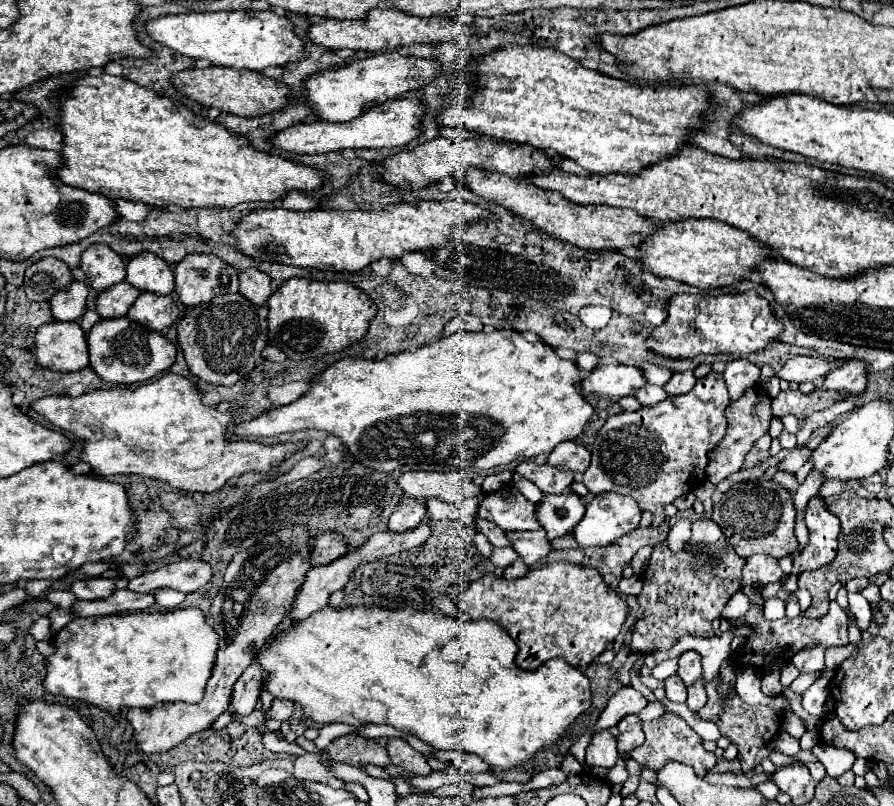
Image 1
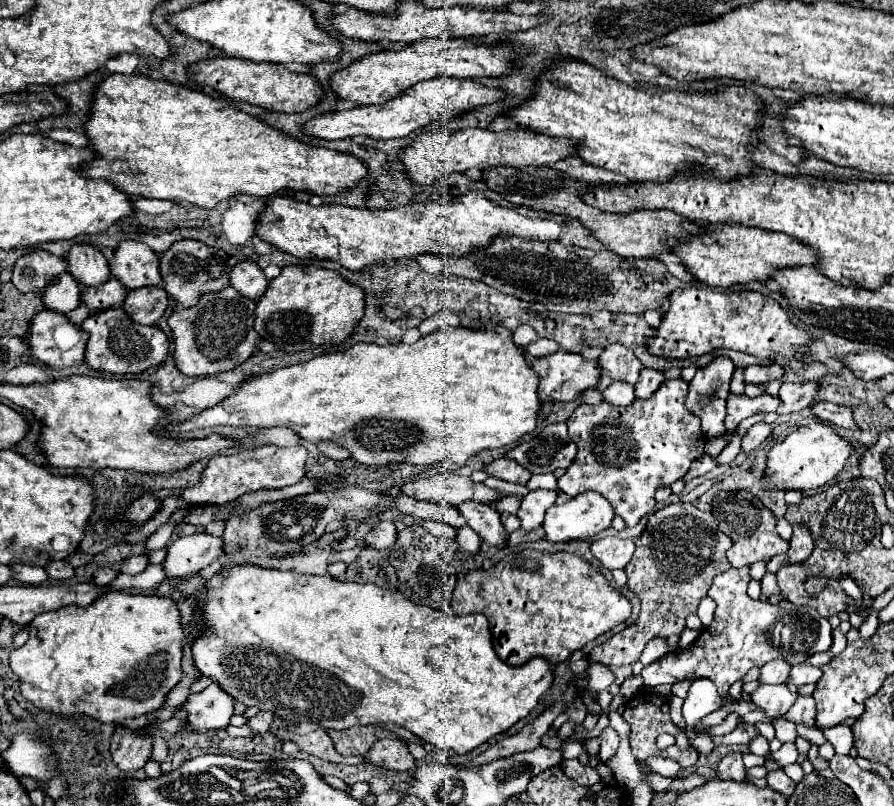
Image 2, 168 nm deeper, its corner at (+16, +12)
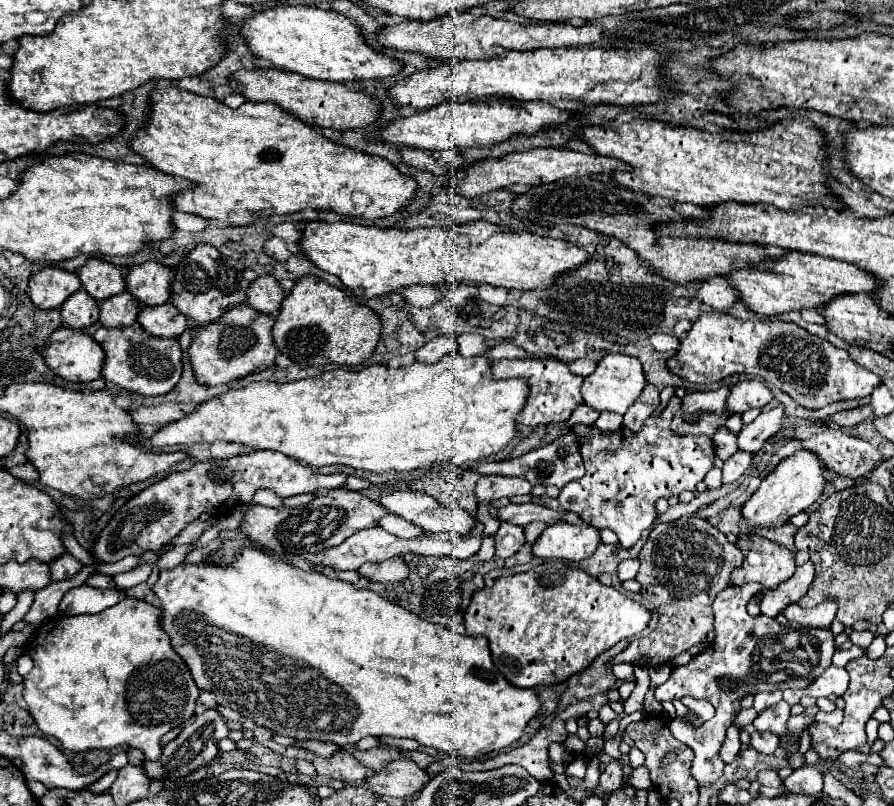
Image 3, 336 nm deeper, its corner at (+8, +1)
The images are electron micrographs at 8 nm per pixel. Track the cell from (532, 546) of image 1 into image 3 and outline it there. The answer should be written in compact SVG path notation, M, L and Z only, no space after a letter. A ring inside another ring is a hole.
M398 491L382 495L380 503L394 515L420 525L430 533L474 533L478 521L460 507L448 507L426 493Z

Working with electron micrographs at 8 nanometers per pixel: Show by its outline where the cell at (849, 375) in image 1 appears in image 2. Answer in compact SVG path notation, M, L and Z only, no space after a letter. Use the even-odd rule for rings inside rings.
M784 382L780 386L780 408L776 414L792 414L812 404L814 394L818 392L818 382Z

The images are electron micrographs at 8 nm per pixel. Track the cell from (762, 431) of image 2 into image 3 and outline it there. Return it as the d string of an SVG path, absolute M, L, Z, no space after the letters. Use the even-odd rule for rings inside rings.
M738 451L736 455L732 455L728 461L724 461L722 467L722 483L732 483L736 481L752 463L754 453L746 453L746 451Z

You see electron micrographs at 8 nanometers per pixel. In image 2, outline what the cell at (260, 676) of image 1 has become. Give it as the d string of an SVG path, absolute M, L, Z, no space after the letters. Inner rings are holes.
M210 684L206 690L198 694L190 694L182 706L186 730L192 732L210 732L226 728L234 714L234 700L218 688L218 684Z

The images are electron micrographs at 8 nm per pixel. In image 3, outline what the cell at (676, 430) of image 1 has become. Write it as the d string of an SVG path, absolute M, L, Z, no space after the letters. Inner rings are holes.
M672 397L668 401L668 405L664 407L664 411L660 415L648 417L644 427L640 431L630 431L628 427L620 427L616 431L602 431L596 425L574 425L572 431L576 431L578 443L580 443L580 455L584 459L584 467L586 467L586 475L582 479L574 480L565 485L558 495L558 501L562 505L564 511L572 511L576 513L584 523L594 525L598 529L612 529L622 547L632 547L642 531L650 529L656 521L656 509L654 503L660 497L672 497L672 495L680 495L682 491L694 491L696 485L704 479L704 475L714 467L714 443L710 437L706 435L676 435L674 431L670 431L670 423L672 423L672 415L676 415L676 411L680 411L680 397Z

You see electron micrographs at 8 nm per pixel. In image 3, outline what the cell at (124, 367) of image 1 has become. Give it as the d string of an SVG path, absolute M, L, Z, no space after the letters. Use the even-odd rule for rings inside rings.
M138 323L132 327L100 327L94 339L102 345L106 359L102 367L102 377L116 383L124 391L134 391L140 395L164 395L180 379L182 373L182 351L176 339L162 339L146 333Z

